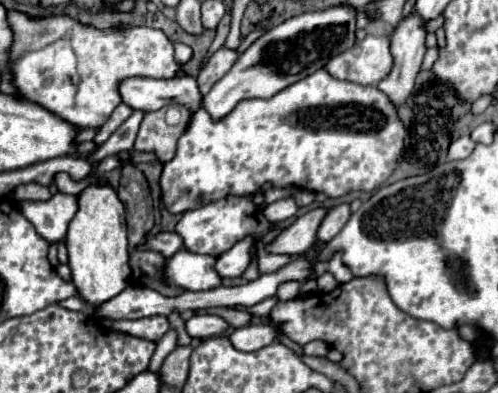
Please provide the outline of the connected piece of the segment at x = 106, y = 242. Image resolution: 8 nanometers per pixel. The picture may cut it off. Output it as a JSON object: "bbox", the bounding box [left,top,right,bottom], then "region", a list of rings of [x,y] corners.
{"bbox":[65,183,129,305],"region":[[[93,183],[77,195],[77,213],[69,223],[65,245],[69,251],[69,267],[73,271],[73,283],[81,291],[81,297],[89,305],[99,305],[105,299],[121,293],[127,287],[129,263],[127,263],[127,223],[125,207],[111,185]]]}

